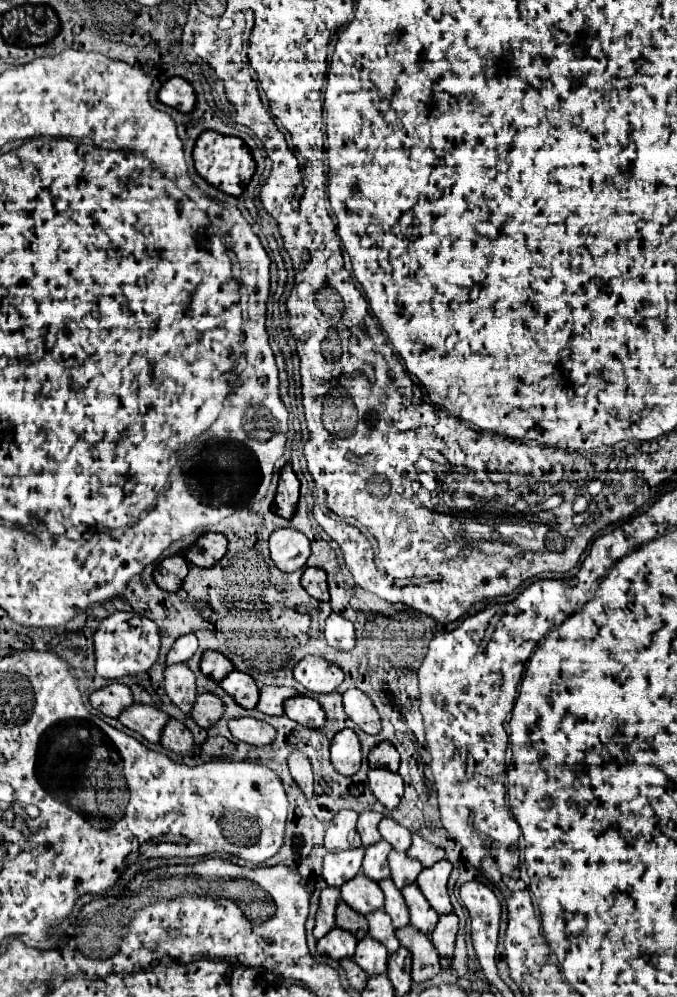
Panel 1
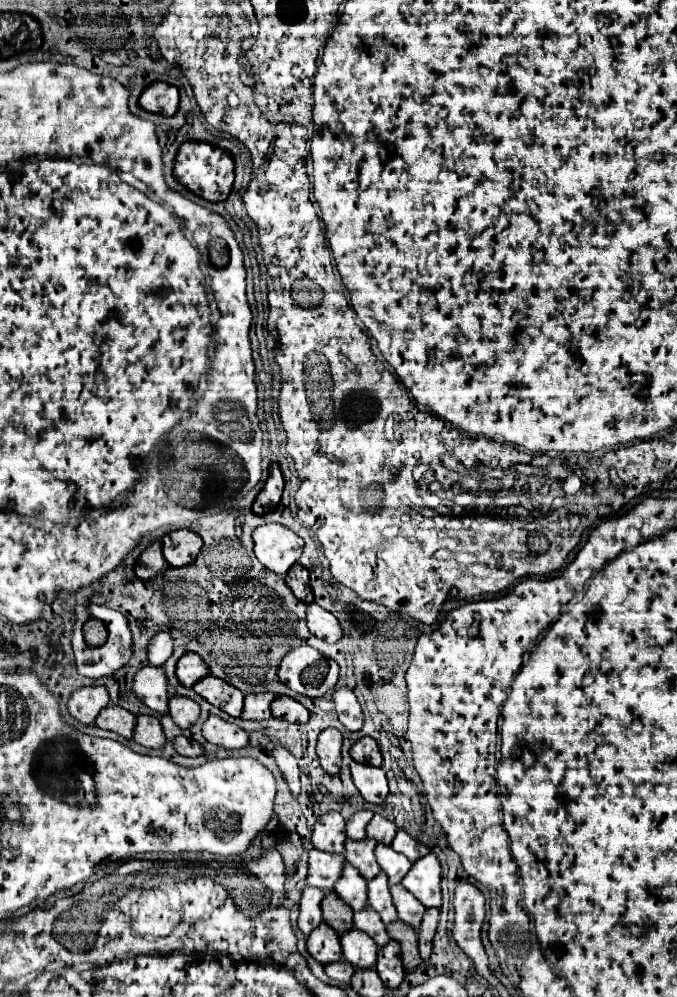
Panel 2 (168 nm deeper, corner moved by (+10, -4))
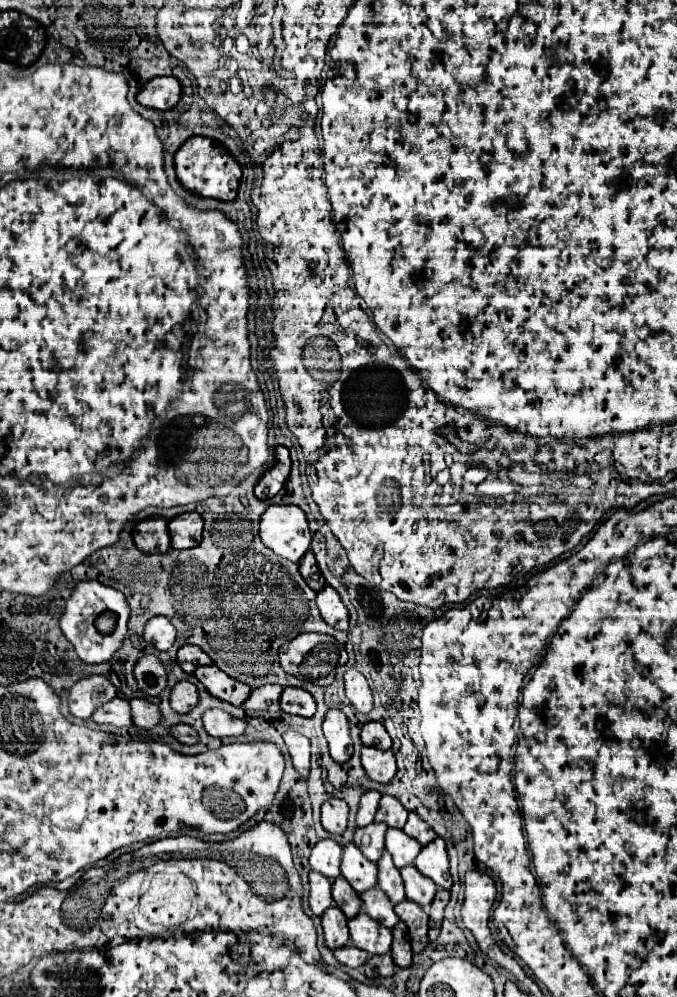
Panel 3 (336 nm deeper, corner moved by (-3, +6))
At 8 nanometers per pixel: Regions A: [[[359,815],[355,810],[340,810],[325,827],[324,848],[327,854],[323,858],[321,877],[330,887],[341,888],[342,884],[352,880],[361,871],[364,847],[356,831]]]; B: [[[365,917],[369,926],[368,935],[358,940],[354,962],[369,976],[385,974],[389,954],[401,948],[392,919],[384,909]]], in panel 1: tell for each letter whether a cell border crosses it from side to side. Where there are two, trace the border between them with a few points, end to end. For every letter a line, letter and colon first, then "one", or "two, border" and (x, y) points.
A: two, border (362, 847), (344, 850), (327, 851)
B: two, border (368, 935), (380, 942), (389, 953)

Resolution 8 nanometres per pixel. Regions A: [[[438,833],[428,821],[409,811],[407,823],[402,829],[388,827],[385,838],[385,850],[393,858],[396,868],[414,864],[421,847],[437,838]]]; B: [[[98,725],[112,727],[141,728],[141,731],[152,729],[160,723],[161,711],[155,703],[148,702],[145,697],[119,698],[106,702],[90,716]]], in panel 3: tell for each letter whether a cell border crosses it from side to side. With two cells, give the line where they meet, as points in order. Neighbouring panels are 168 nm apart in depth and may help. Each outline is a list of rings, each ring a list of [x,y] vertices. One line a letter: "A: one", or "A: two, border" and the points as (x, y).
A: two, border (402, 828), (412, 837), (422, 845)
B: two, border (128, 698), (129, 713), (133, 727)

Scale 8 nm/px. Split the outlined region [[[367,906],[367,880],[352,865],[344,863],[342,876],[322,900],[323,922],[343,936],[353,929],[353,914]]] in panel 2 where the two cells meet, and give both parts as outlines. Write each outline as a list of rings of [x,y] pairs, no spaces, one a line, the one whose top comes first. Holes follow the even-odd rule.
[[[344,863],[342,876],[340,876],[333,892],[352,908],[354,913],[364,910],[368,906],[367,880],[363,878],[349,863]]]
[[[333,891],[326,893],[321,903],[321,910],[323,922],[336,930],[338,935],[343,936],[353,929],[354,912],[352,908],[349,908],[348,904],[344,903]]]

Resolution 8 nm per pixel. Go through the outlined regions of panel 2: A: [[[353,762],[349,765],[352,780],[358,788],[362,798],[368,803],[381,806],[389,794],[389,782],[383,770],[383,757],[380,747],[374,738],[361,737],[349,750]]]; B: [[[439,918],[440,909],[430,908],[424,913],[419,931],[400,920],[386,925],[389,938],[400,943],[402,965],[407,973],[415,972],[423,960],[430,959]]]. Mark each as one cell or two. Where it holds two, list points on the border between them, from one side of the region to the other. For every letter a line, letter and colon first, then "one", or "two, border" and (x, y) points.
A: two, border (353, 761), (368, 764), (382, 767)
B: two, border (418, 931), (418, 952), (422, 960)

